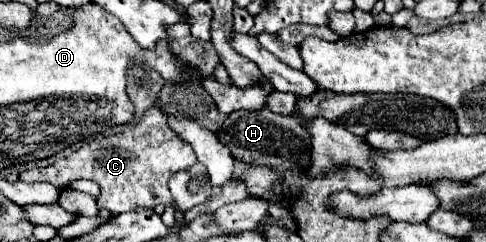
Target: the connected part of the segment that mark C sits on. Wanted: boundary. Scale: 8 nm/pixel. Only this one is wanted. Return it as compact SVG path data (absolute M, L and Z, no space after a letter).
M152 106L144 112L142 120L136 126L126 126L124 132L114 136L94 136L86 140L82 148L60 158L52 166L20 172L20 180L50 182L56 188L66 188L68 182L78 178L94 180L100 186L100 196L96 198L98 208L108 210L112 216L118 216L122 212L154 208L158 204L164 208L174 206L172 194L168 190L168 180L174 172L184 170L196 162L198 160L192 148L180 136L176 136L162 110Z

